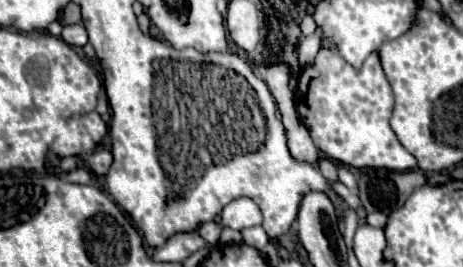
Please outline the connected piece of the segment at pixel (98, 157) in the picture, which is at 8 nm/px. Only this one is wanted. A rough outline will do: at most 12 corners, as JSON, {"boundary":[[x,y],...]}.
{"boundary":[[107,149],[91,153],[87,159],[91,171],[105,175],[113,155]]}

